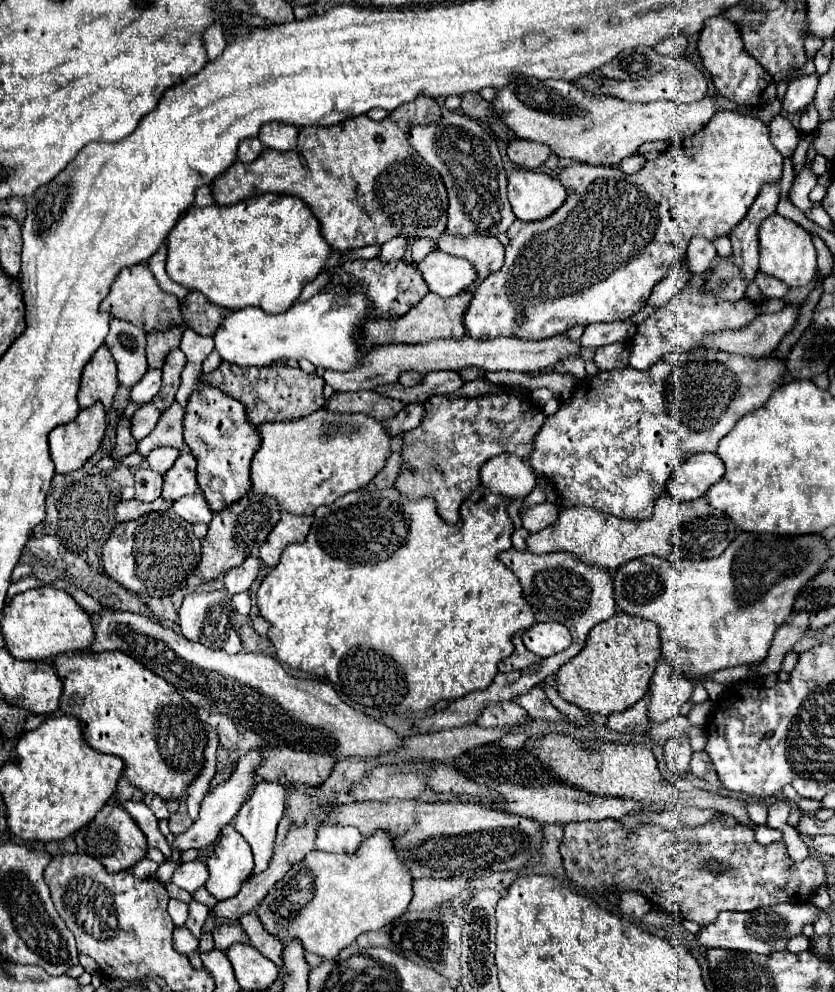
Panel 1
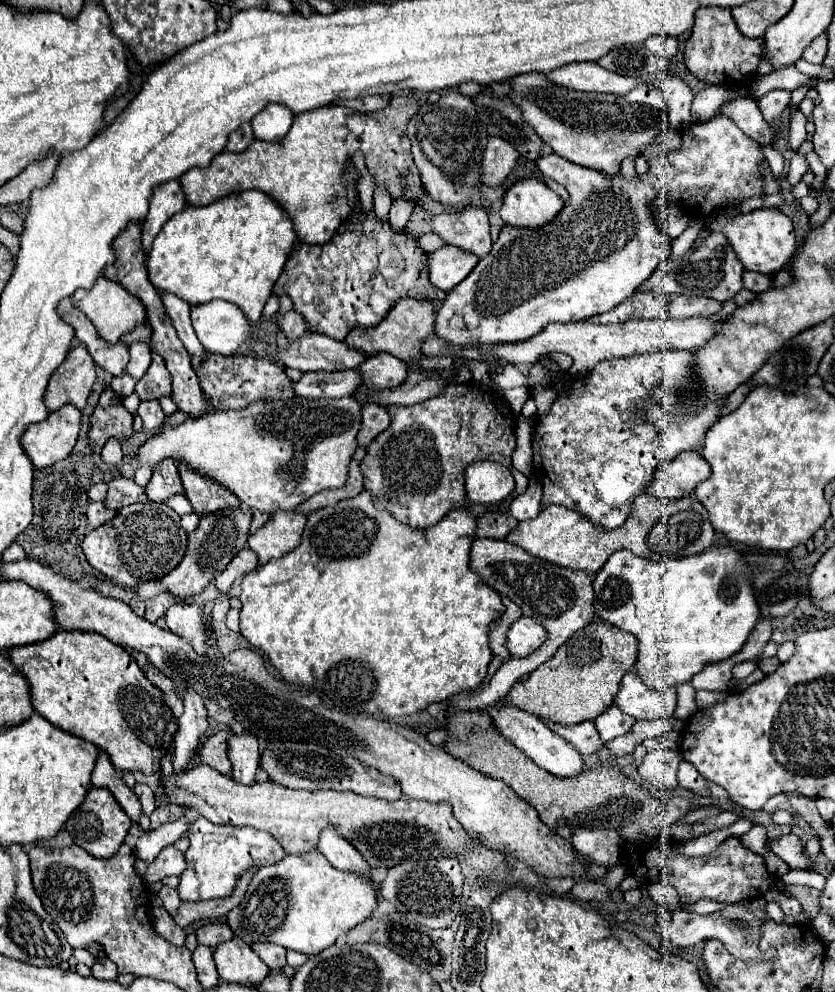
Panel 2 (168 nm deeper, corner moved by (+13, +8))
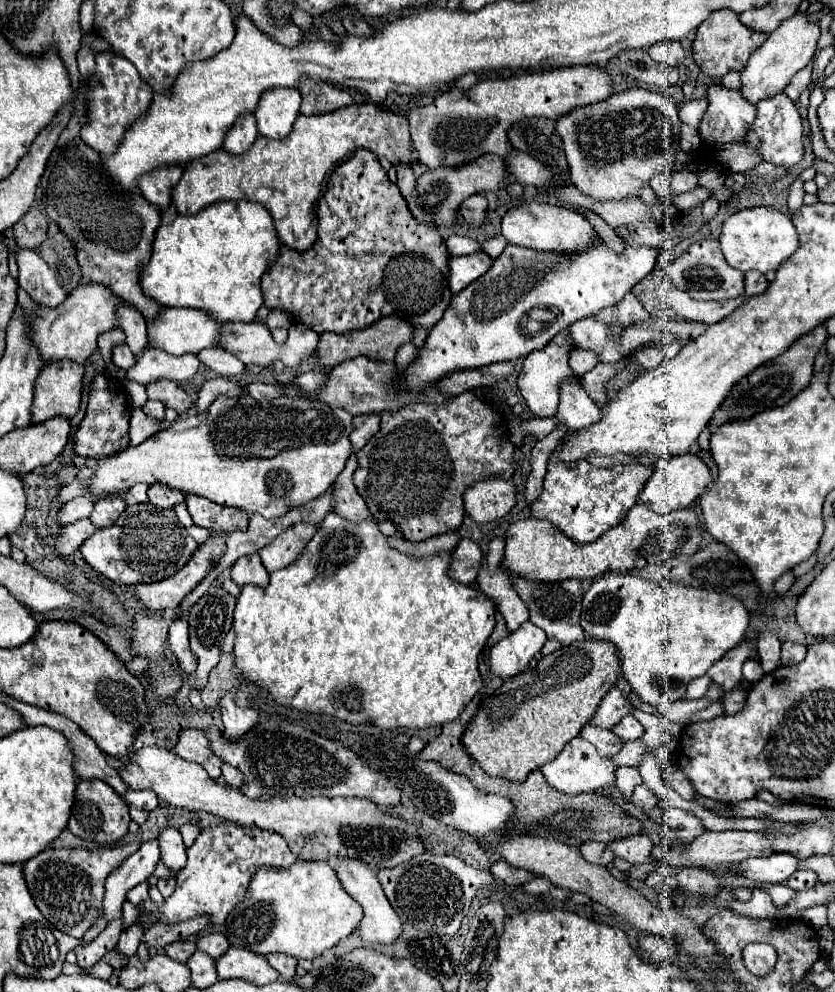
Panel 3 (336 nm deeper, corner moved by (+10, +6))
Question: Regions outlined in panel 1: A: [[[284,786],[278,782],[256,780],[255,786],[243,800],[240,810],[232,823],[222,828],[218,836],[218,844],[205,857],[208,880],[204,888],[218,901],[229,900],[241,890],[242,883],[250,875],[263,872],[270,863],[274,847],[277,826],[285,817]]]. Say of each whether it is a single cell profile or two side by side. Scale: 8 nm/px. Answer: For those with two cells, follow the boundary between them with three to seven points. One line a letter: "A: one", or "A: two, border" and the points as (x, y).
A: two, border (232, 822), (233, 827), (251, 849), (254, 862), (253, 874)

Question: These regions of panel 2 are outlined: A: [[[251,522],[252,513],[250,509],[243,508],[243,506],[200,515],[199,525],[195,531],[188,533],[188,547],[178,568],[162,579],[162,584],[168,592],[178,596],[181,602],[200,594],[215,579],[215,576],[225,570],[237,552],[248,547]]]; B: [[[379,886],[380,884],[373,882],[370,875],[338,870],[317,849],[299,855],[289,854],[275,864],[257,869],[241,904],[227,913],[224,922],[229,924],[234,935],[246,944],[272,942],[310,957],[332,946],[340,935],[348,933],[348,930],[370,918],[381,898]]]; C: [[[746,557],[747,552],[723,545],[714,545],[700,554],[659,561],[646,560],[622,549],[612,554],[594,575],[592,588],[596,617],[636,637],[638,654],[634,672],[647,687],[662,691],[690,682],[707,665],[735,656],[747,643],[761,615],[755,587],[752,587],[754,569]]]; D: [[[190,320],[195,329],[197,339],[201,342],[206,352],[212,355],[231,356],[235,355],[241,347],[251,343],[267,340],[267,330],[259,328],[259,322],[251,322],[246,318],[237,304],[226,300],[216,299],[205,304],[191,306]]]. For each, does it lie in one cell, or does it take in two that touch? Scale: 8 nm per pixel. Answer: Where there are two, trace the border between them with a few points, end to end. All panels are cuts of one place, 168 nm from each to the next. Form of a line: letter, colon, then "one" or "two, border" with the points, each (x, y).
A: one
B: one
C: one
D: one

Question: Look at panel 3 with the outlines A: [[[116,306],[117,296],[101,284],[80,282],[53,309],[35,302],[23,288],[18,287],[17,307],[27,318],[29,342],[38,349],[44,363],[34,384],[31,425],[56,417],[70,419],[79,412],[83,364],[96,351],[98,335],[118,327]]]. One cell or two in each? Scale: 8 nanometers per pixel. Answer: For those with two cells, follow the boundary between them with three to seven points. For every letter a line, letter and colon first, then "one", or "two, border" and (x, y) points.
A: two, border (82, 364), (70, 359), (59, 359), (44, 365)

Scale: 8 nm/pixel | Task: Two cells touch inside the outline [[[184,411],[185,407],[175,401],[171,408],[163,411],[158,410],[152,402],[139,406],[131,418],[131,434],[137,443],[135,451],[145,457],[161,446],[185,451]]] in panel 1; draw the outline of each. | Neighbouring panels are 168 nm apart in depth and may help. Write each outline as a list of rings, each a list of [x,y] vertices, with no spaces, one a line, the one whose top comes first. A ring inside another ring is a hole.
[[[175,401],[171,408],[161,411],[155,428],[141,442],[137,442],[135,451],[145,457],[154,448],[161,446],[170,446],[178,451],[185,451],[187,445],[183,435],[184,411],[185,407]]]
[[[147,402],[147,404],[138,407],[131,418],[131,434],[136,443],[141,442],[148,436],[148,433],[152,432],[160,416],[161,411],[152,402]]]

